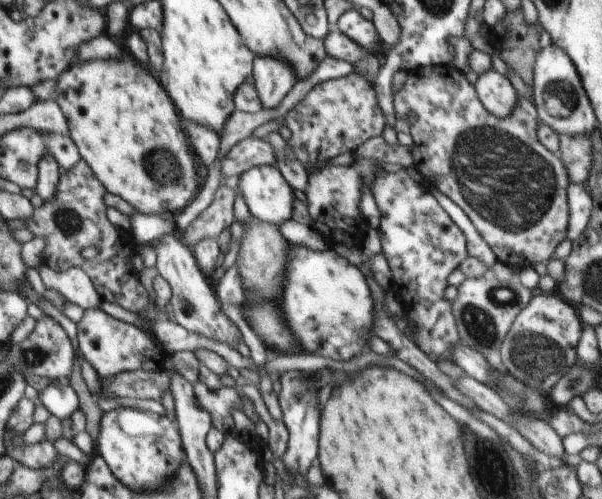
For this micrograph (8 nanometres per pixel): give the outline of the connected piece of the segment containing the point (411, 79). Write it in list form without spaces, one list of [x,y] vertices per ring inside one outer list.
[[[450,65],[429,66],[424,68],[417,68],[417,70],[409,71],[407,80],[403,87],[393,94],[393,108],[396,120],[406,120],[409,113],[413,112],[417,115],[414,122],[411,122],[410,132],[413,136],[414,144],[410,147],[411,156],[413,156],[413,168],[417,173],[429,180],[433,186],[436,186],[441,193],[449,197],[463,212],[471,219],[473,226],[477,229],[483,240],[491,248],[497,260],[511,268],[526,269],[533,267],[535,264],[547,263],[552,259],[556,252],[557,246],[563,240],[566,240],[568,230],[569,208],[567,202],[567,188],[569,187],[569,178],[567,170],[563,166],[559,156],[552,154],[545,146],[541,145],[538,140],[537,130],[539,123],[538,114],[535,104],[531,98],[523,96],[518,98],[517,106],[513,108],[511,116],[507,118],[497,118],[490,114],[481,104],[475,86],[468,81],[468,78]]]

